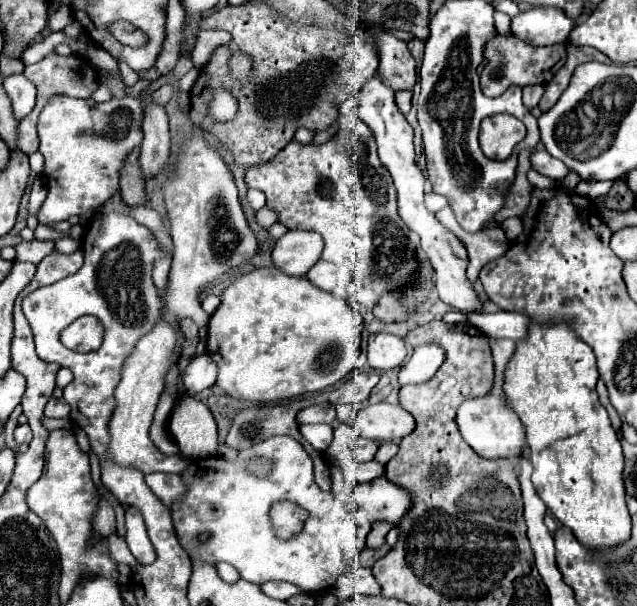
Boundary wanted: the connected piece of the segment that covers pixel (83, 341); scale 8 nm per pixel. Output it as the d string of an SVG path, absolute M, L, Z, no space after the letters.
M81 316L63 330L61 342L75 352L91 352L103 344L104 328L97 318Z

